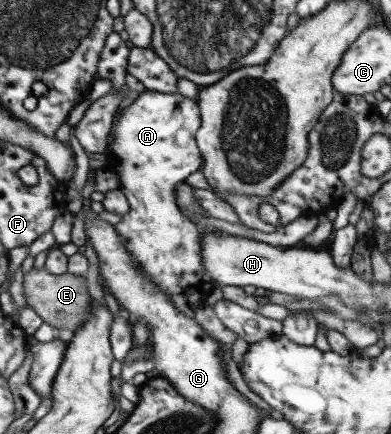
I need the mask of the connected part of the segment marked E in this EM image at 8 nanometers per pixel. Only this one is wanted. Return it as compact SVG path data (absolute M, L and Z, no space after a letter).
M33 268L24 274L23 286L28 307L40 315L44 322L64 334L71 334L78 325L90 319L90 294L86 276L79 276L66 272L62 275L52 275L44 268Z

